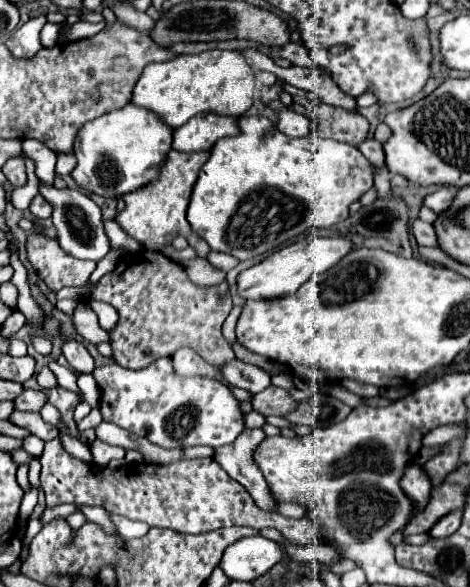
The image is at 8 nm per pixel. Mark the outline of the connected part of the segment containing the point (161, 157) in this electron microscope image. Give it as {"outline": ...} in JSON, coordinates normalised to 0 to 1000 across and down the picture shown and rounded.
{"outline":[[[270,175],[262,186],[223,193],[177,213],[155,250],[164,284],[151,302],[189,329],[215,336],[262,336],[334,308],[338,284],[364,257],[364,227],[368,223],[343,210],[326,189]]]}

